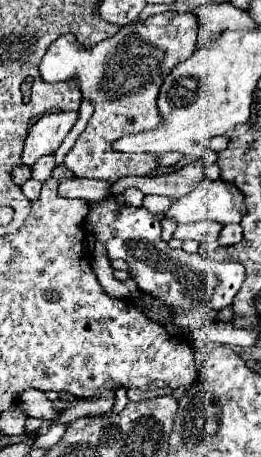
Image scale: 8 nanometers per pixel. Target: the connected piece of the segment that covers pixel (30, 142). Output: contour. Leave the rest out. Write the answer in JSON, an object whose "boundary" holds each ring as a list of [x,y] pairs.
{"boundary":[[[57,112],[45,114],[37,124],[33,124],[25,140],[23,164],[31,168],[41,156],[53,154],[61,146],[69,130],[75,126],[77,118],[79,112]]]}

